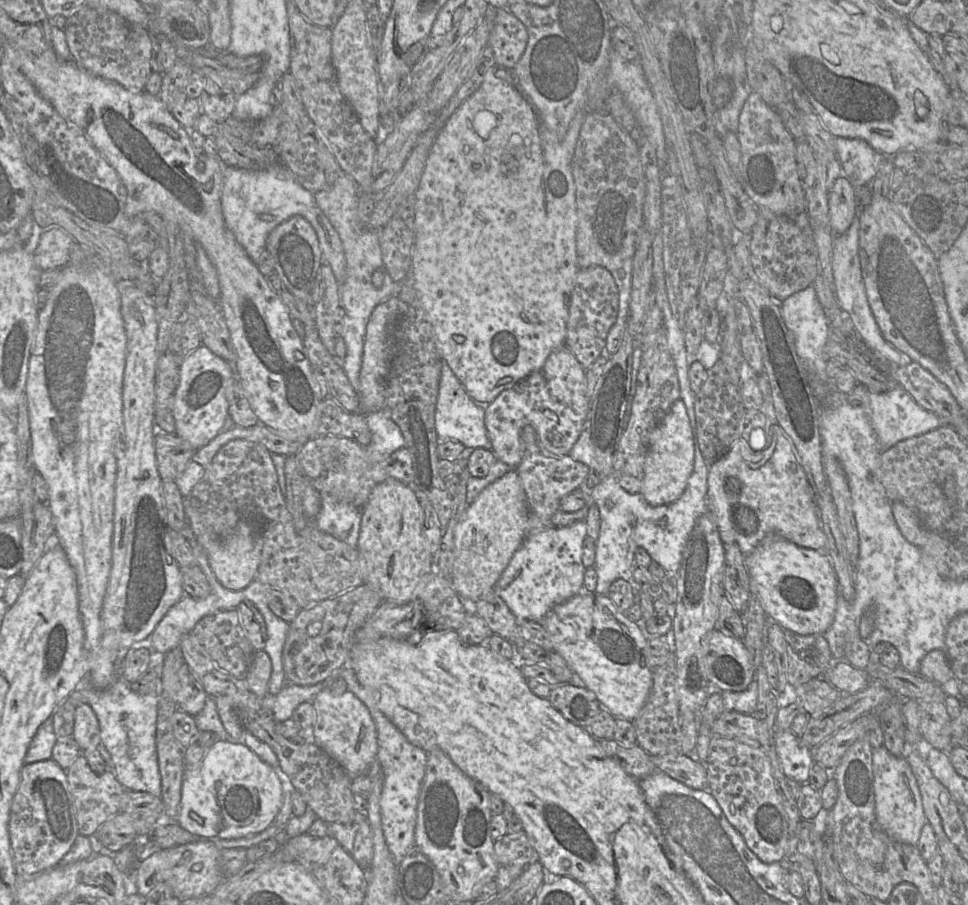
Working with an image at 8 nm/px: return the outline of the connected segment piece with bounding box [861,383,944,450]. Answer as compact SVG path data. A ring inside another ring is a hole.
M896 383L881 393L869 391L866 401L861 406L864 408L883 450L902 440L925 434L944 425L938 416L923 409L906 389Z

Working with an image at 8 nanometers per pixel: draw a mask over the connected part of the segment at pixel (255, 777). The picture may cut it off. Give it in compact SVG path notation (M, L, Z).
M219 740L206 752L197 768L185 768L177 823L201 838L240 838L272 825L282 802L282 784L270 765L243 742Z

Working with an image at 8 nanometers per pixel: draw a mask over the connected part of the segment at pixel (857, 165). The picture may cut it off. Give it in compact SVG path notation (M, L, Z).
M835 137L837 159L844 176L854 188L871 185L882 161L887 157L861 139Z

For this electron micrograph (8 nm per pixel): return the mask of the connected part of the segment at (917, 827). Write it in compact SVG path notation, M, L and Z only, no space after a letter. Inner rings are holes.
M884 745L873 749L872 764L874 775L875 815L878 827L894 841L917 846L921 830L927 823L927 819L924 813L917 780L912 772L911 766L905 757L896 757L892 755Z

